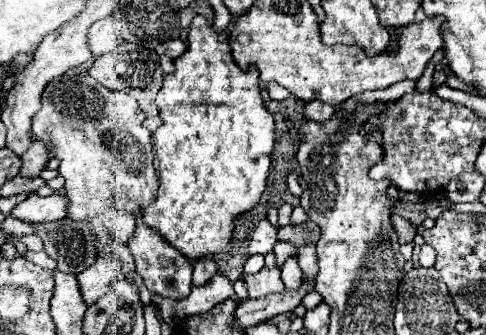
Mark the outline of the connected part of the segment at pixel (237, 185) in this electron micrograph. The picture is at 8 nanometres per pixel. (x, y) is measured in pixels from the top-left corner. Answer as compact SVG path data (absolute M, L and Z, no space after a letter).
M195 16L189 30L189 48L175 60L175 68L175 74L165 76L163 88L157 94L163 126L155 130L151 144L159 190L155 204L149 206L147 214L143 214L143 222L157 230L165 242L189 260L205 256L213 258L221 252L231 252L237 216L255 208L265 190L269 160L275 144L275 124L273 116L265 110L257 70L251 68L251 72L243 72L233 62L227 34L215 34L211 22L203 16Z

